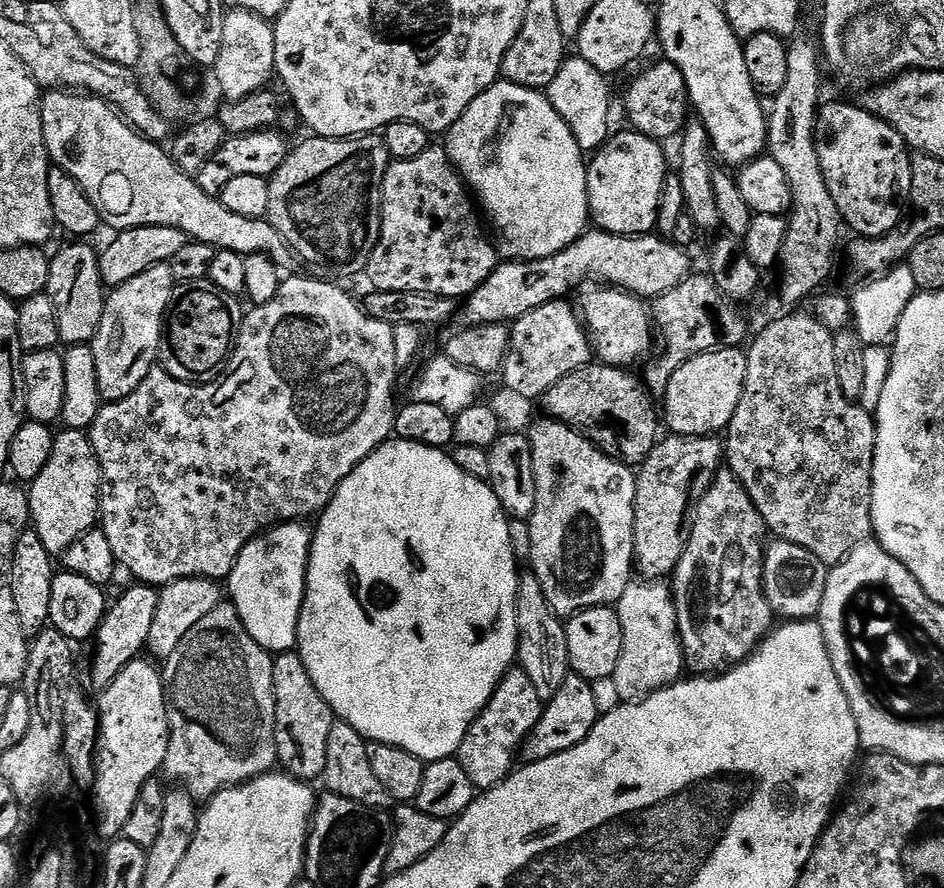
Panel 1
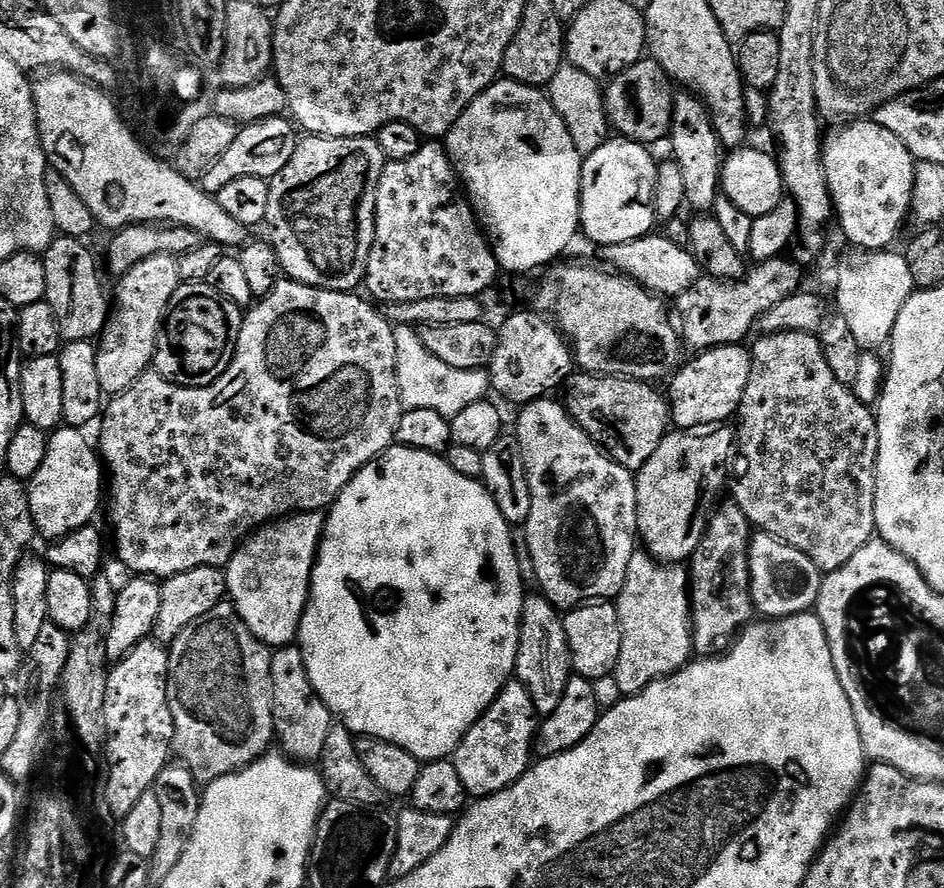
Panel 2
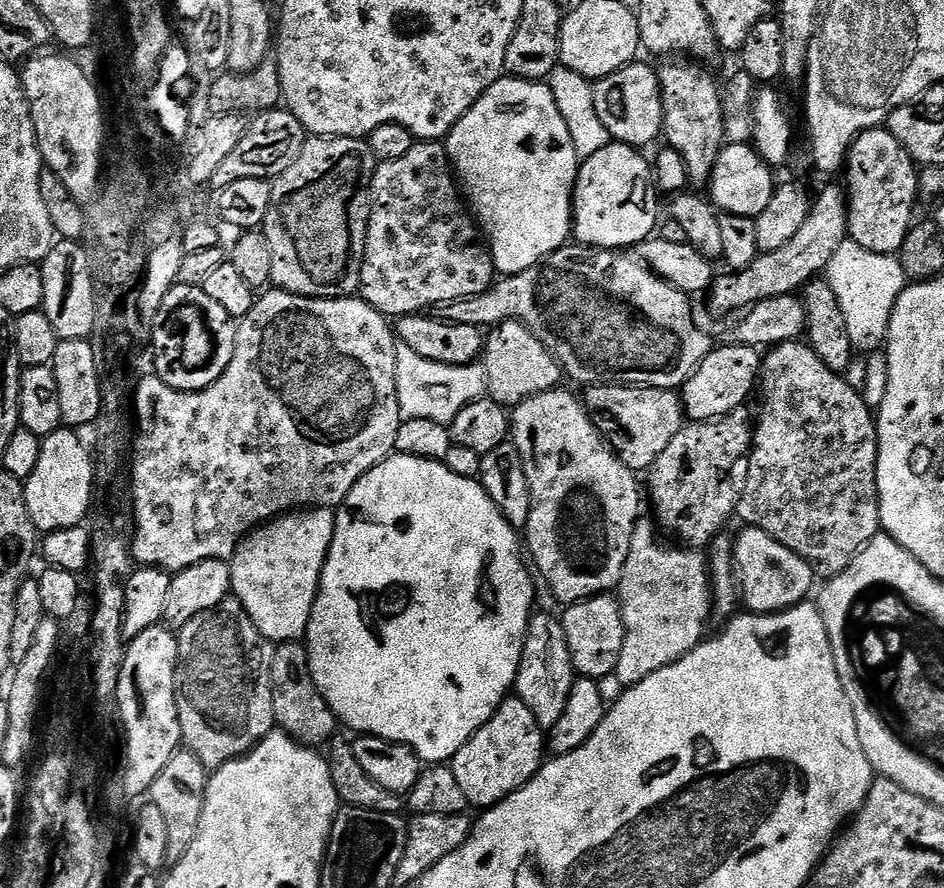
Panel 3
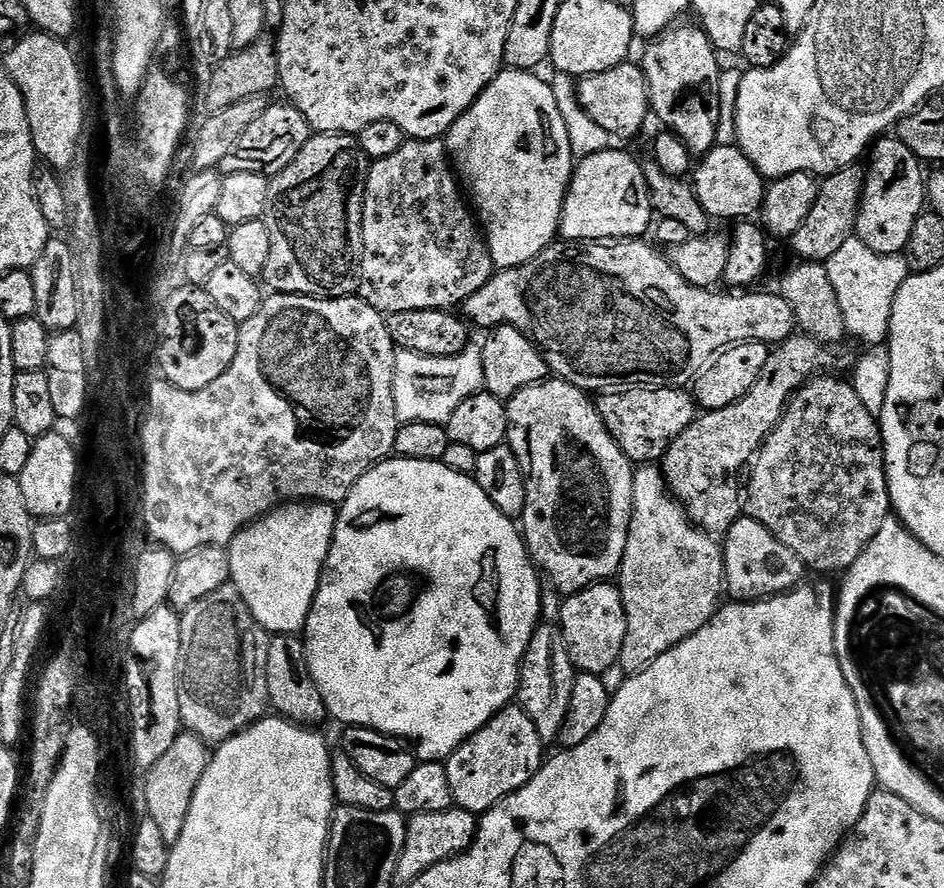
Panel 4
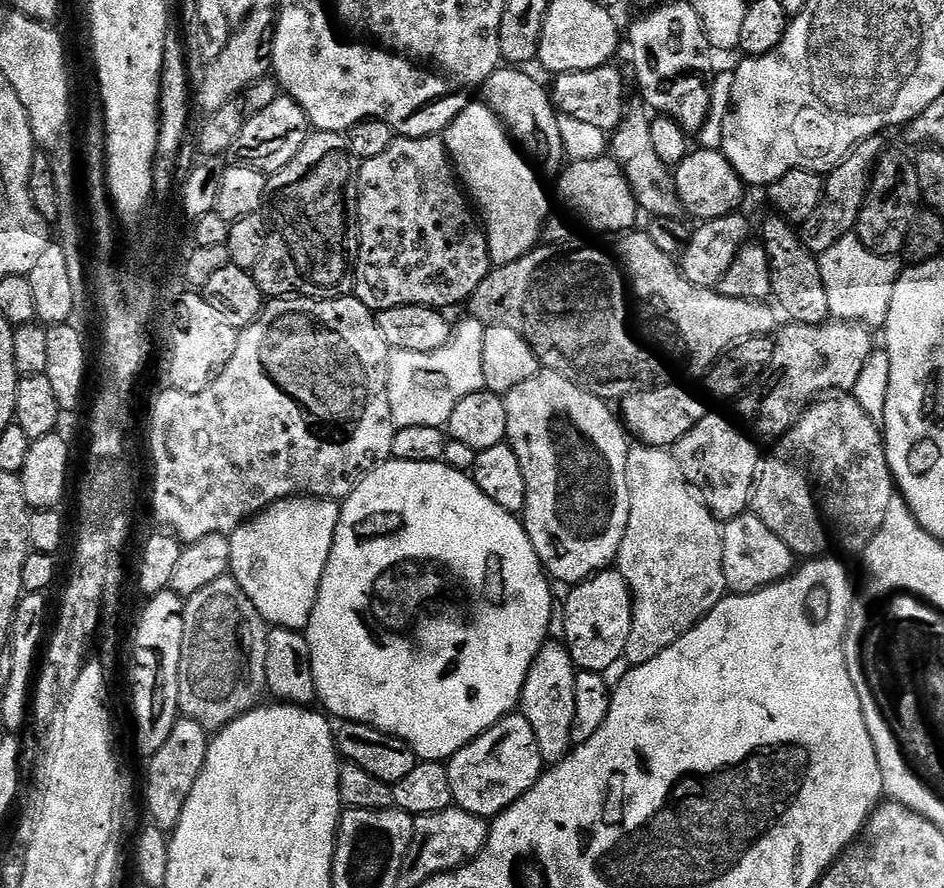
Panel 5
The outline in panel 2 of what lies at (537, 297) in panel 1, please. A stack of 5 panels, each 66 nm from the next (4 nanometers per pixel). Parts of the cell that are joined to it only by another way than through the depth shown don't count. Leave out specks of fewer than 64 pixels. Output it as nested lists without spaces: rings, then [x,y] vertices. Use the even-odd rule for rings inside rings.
[[[649,234],[634,242],[609,244],[603,249],[605,265],[611,266],[622,276],[643,285],[648,291],[656,293],[661,298],[681,296],[694,282],[700,279],[702,269],[700,263],[692,257],[691,251],[682,245],[676,245],[664,234]]]

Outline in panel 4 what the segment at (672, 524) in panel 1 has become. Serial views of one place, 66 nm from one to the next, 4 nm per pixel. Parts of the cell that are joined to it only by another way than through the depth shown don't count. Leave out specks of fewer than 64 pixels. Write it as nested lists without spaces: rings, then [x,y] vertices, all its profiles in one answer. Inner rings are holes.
[[[795,334],[789,337],[788,340],[783,341],[781,344],[775,345],[768,353],[768,361],[766,366],[762,370],[762,374],[758,378],[758,382],[754,382],[754,386],[750,389],[747,394],[741,398],[738,402],[734,402],[730,406],[726,406],[722,410],[714,410],[713,412],[704,412],[703,414],[697,415],[696,421],[692,423],[686,430],[682,430],[682,434],[678,434],[678,438],[675,442],[670,445],[668,452],[664,455],[662,461],[662,471],[664,474],[664,481],[668,483],[668,491],[684,505],[684,511],[688,513],[688,517],[692,519],[692,523],[696,525],[697,528],[704,529],[705,532],[709,534],[726,534],[730,530],[730,526],[734,526],[734,522],[740,519],[742,515],[742,480],[740,484],[740,471],[747,469],[749,465],[753,463],[754,457],[757,452],[760,451],[760,447],[764,444],[764,440],[771,432],[776,429],[778,422],[784,416],[784,411],[788,408],[788,401],[796,395],[796,391],[799,388],[803,388],[809,380],[821,375],[821,374],[832,374],[837,370],[835,368],[840,368],[844,364],[844,356],[835,347],[829,346],[827,344],[820,344],[812,336],[806,336],[803,334]]]

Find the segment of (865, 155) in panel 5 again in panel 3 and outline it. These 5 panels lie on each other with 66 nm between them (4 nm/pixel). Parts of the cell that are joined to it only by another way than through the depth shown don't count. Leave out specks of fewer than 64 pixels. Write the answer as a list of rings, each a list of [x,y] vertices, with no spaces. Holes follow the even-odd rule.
[[[828,184],[811,201],[809,216],[798,234],[786,242],[786,246],[773,252],[761,252],[754,262],[741,272],[725,271],[725,276],[717,275],[712,281],[710,297],[716,312],[743,313],[766,298],[780,298],[782,295],[799,293],[809,281],[817,279],[827,269],[830,258],[834,258],[838,246],[842,246],[848,235],[848,193],[843,187]]]

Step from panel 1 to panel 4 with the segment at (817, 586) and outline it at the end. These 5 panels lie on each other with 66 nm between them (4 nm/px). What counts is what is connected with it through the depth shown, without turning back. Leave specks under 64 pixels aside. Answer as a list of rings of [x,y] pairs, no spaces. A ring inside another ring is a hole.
[[[747,514],[741,515],[734,522],[734,526],[730,526],[730,530],[723,537],[722,547],[726,592],[733,601],[769,600],[771,596],[791,592],[805,579],[806,569],[798,554],[782,546],[782,542],[778,542],[778,538],[774,538],[774,534],[766,530],[766,526],[750,519]]]

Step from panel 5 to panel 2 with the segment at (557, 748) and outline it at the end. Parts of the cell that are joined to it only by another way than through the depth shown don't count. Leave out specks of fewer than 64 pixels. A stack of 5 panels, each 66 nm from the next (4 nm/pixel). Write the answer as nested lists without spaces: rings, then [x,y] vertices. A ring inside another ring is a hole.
[[[528,594],[524,597],[514,676],[522,682],[522,686],[526,686],[526,690],[530,690],[536,715],[543,718],[554,714],[554,710],[558,710],[558,702],[562,702],[568,681],[573,675],[572,655],[568,652],[568,639],[561,609],[553,606],[543,594],[535,595]]]

